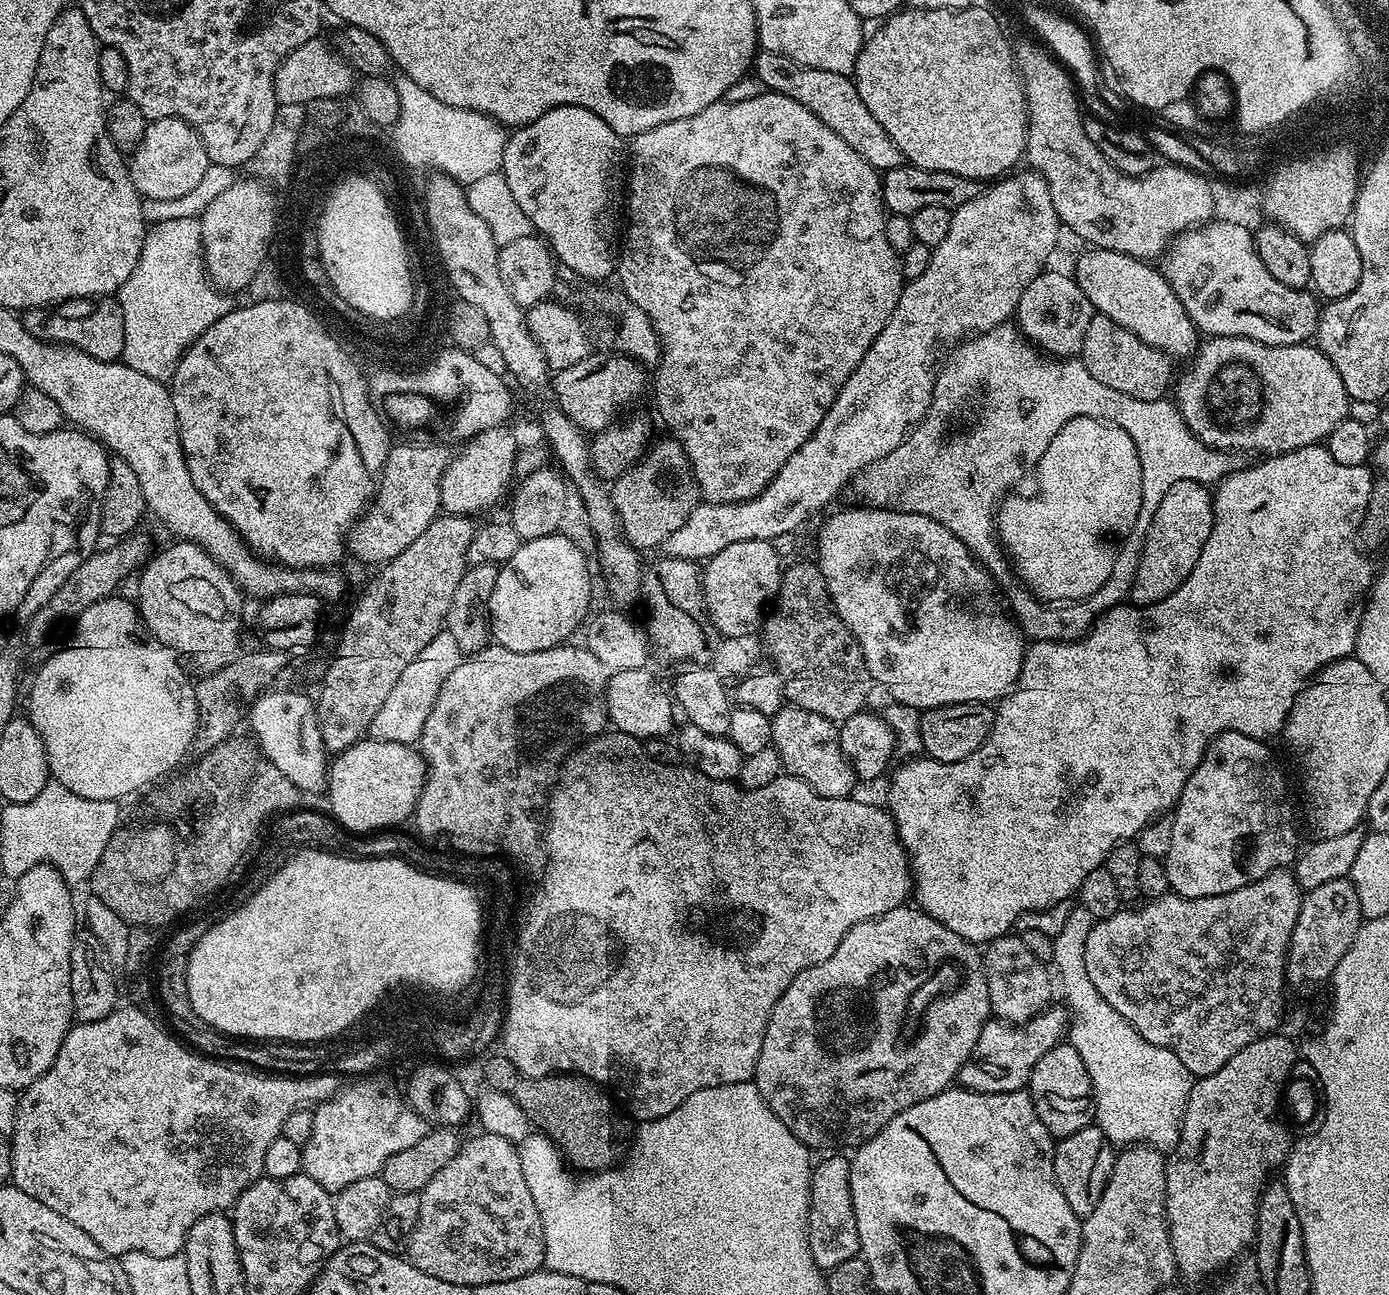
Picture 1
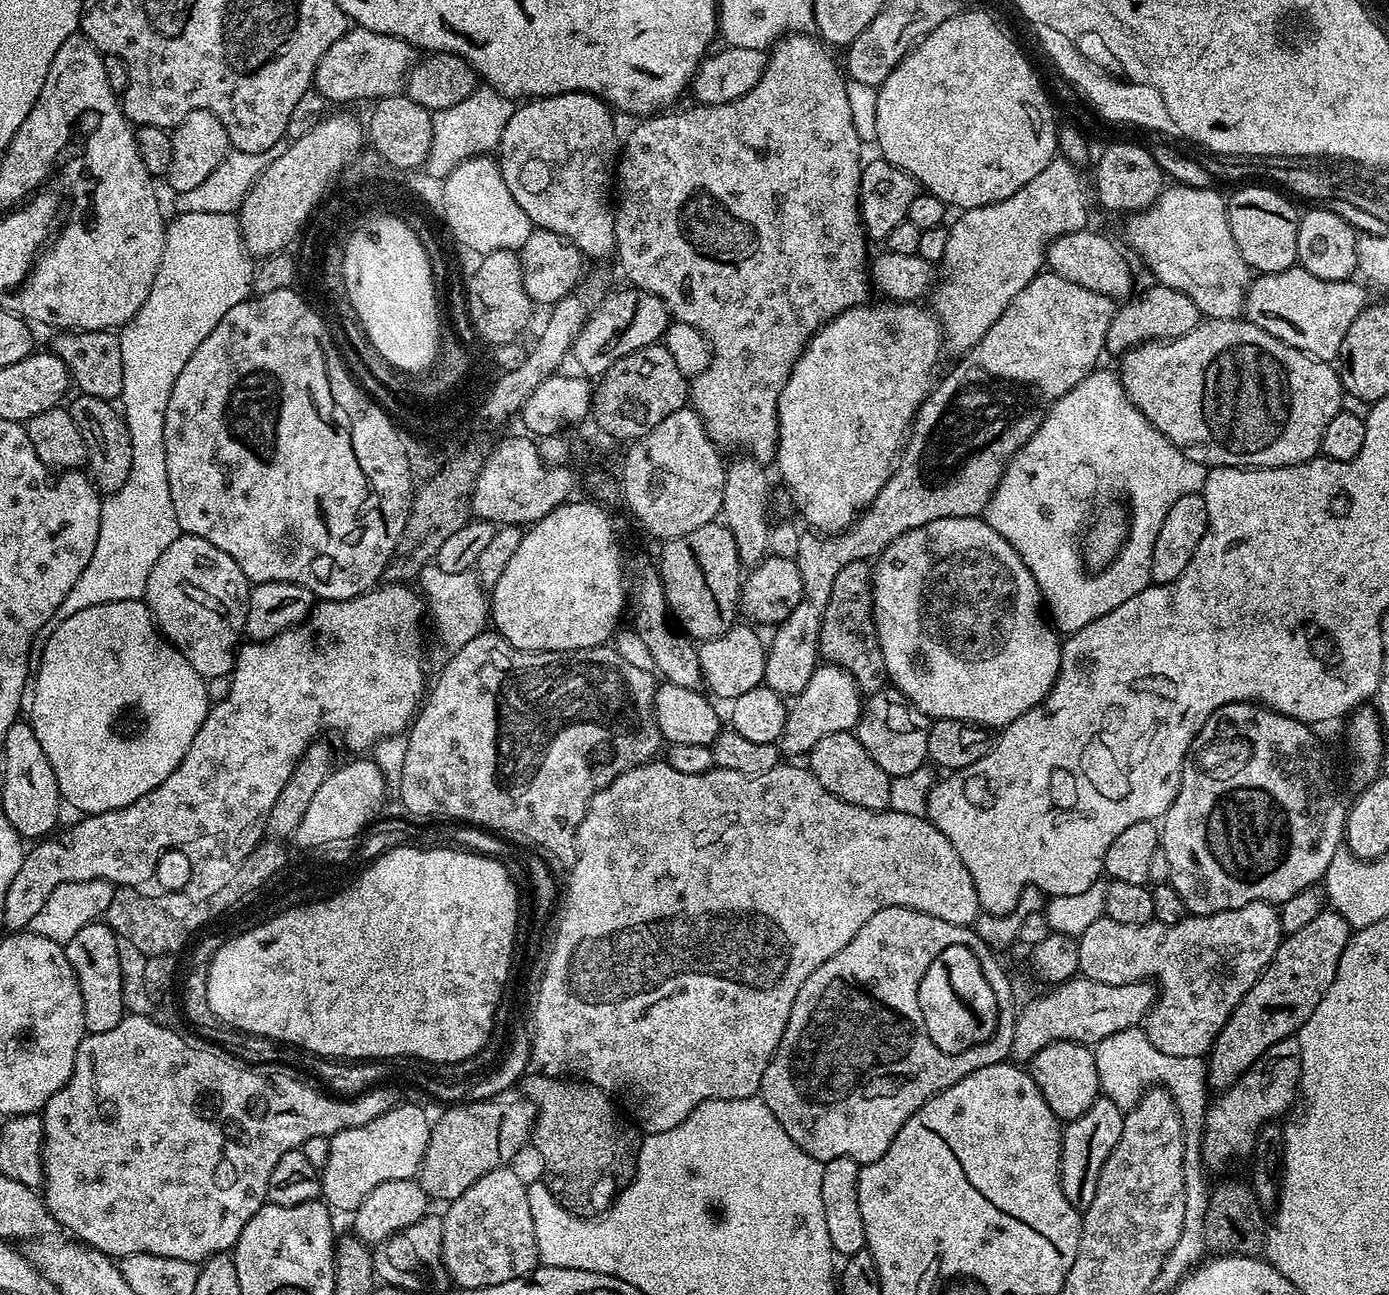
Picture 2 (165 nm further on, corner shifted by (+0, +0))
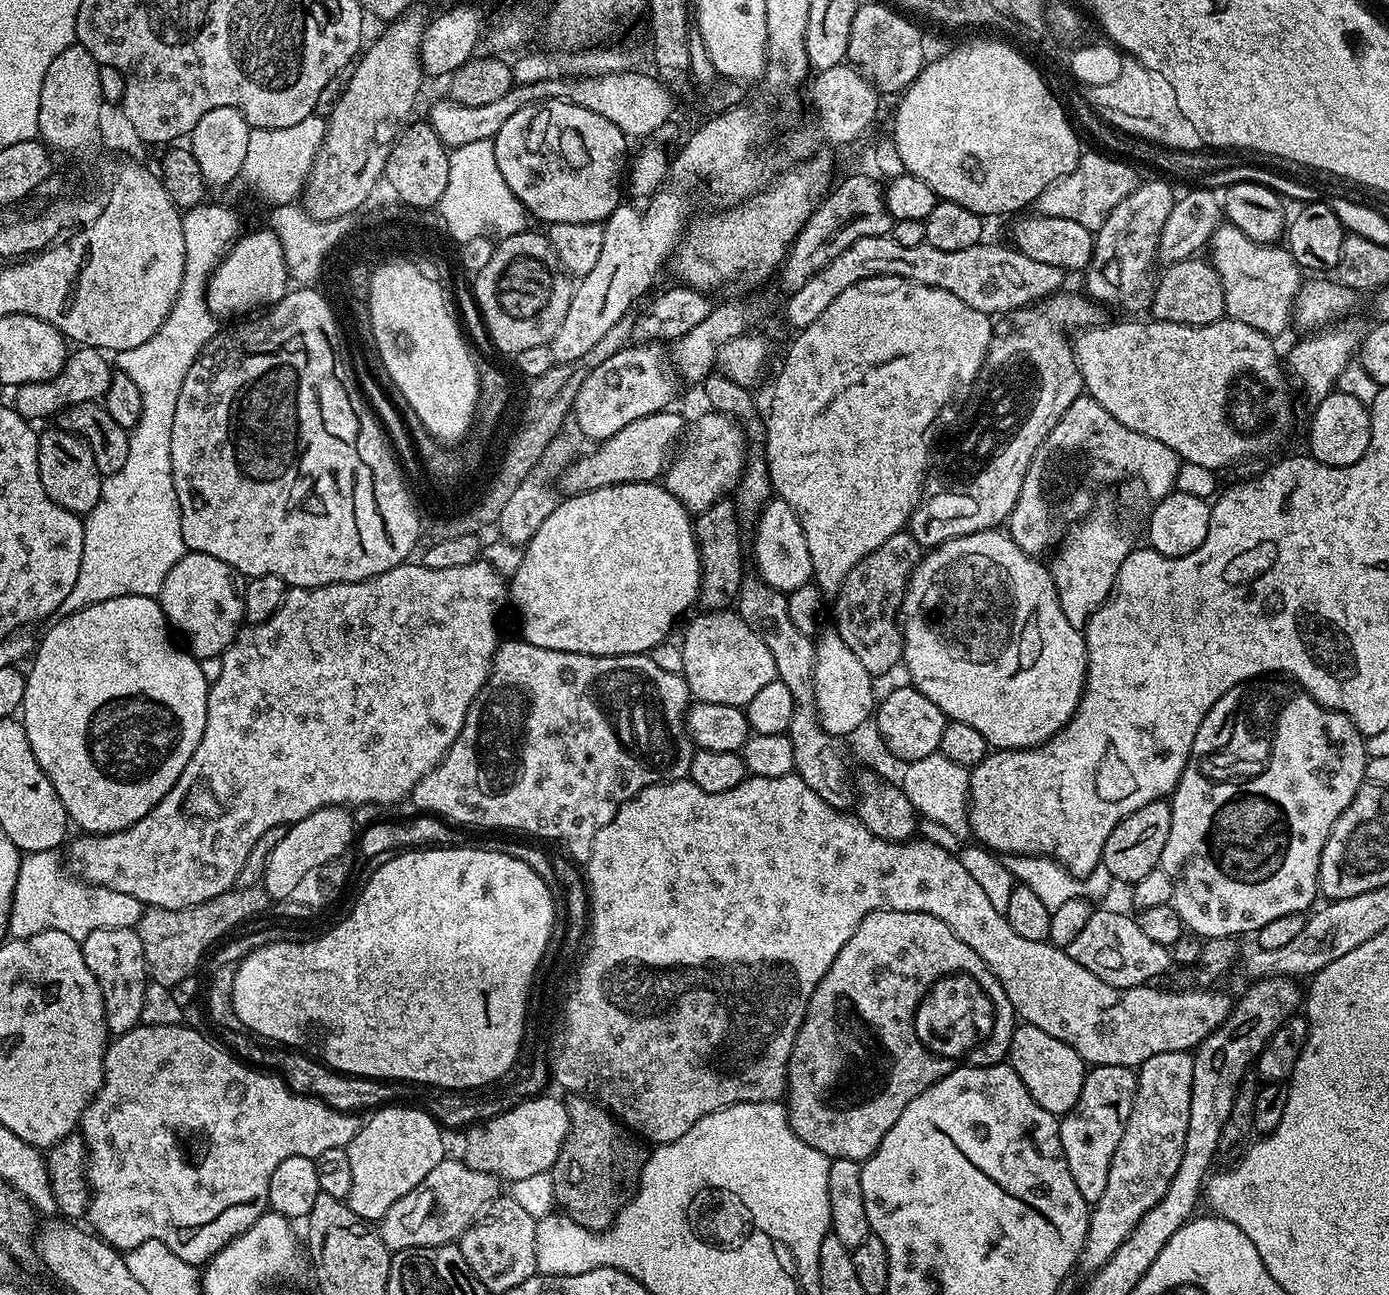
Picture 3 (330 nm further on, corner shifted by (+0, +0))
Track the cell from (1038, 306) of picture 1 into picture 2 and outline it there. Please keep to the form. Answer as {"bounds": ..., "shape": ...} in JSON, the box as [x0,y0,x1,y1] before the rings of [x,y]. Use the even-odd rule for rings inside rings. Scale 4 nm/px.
{"bounds":[764,270,1117,698],"shape":[[[1051,270],[1041,271],[1040,275],[1032,279],[1022,290],[1018,290],[1018,294],[1014,294],[1010,306],[1006,306],[1006,310],[1002,312],[1002,316],[998,318],[994,326],[991,326],[990,330],[987,331],[986,336],[977,345],[973,346],[972,349],[961,355],[956,360],[958,362],[953,366],[952,373],[944,381],[941,379],[933,387],[932,391],[928,393],[927,398],[924,399],[924,405],[918,409],[916,419],[912,421],[908,439],[905,443],[904,451],[900,453],[896,471],[893,472],[892,477],[886,482],[886,486],[882,486],[882,490],[878,490],[878,498],[874,498],[874,502],[867,510],[860,513],[856,523],[850,528],[845,528],[839,534],[817,534],[815,531],[808,530],[801,535],[795,562],[802,574],[802,599],[798,602],[798,606],[794,606],[794,610],[790,610],[787,618],[780,624],[775,625],[773,632],[776,633],[773,634],[772,641],[770,639],[767,641],[766,668],[764,670],[764,684],[767,688],[774,690],[779,696],[785,698],[795,698],[799,692],[806,690],[806,682],[810,682],[810,674],[814,674],[814,670],[818,667],[820,619],[822,614],[826,614],[826,602],[830,602],[830,590],[833,588],[834,578],[838,578],[838,570],[842,570],[842,566],[850,566],[850,562],[858,562],[859,560],[871,561],[884,551],[884,547],[887,544],[892,544],[894,538],[898,538],[918,526],[926,526],[926,522],[934,522],[938,518],[954,518],[955,516],[980,516],[983,513],[994,494],[994,490],[998,486],[998,482],[1002,478],[1004,467],[1011,462],[1012,455],[1036,433],[1038,426],[1044,420],[1044,415],[1052,407],[1052,403],[1060,398],[1062,394],[1074,390],[1074,386],[1078,386],[1078,382],[1082,382],[1082,378],[1089,376],[1099,365],[1096,363],[1099,362],[1100,355],[1105,355],[1106,352],[1104,346],[1106,330],[1110,328],[1110,322],[1114,318],[1117,307],[1117,301],[1113,300],[1112,297],[1106,294],[1098,294],[1094,290],[1086,290],[1086,286],[1078,286]],[[943,424],[952,424],[952,433],[943,432],[940,429]]]}

